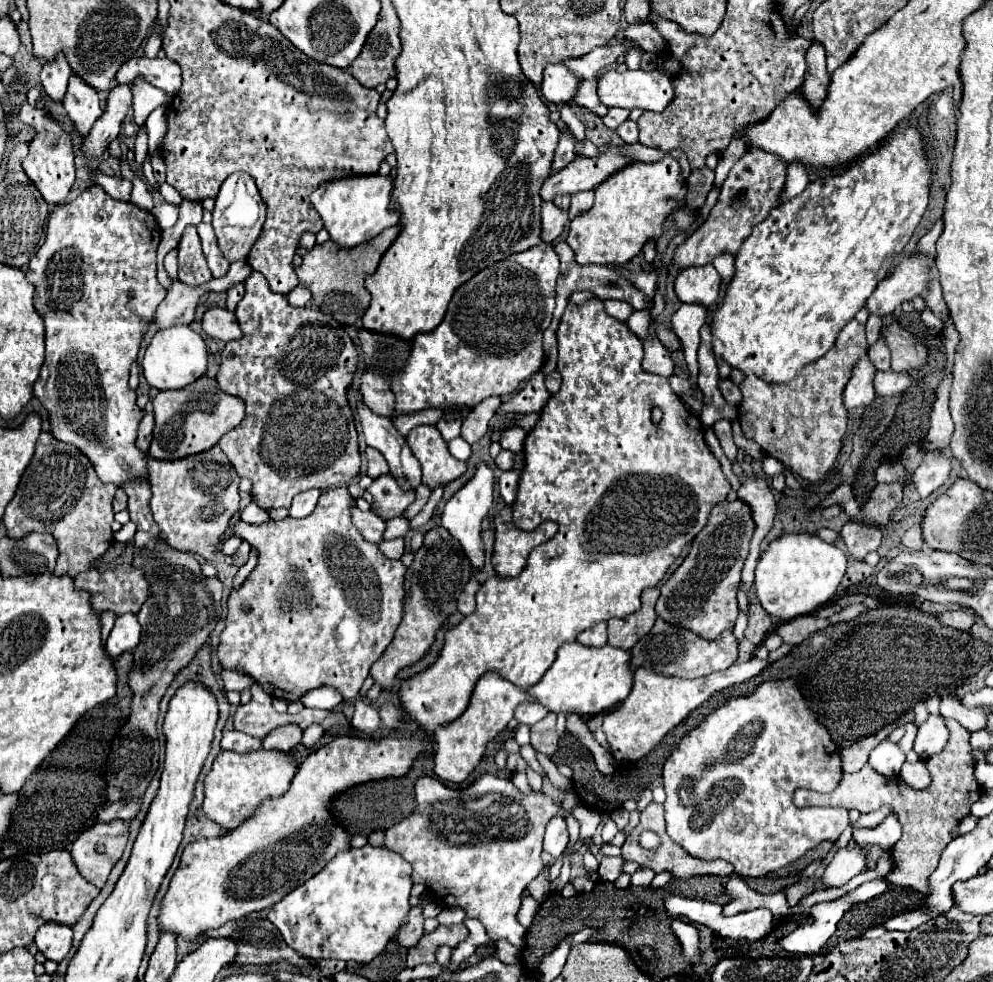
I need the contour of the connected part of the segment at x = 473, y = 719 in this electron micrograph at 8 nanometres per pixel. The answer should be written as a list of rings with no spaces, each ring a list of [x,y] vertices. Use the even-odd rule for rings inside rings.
[[[485,673],[473,691],[467,711],[453,723],[439,727],[435,731],[435,741],[437,741],[435,767],[433,767],[435,775],[449,783],[457,783],[457,785],[463,783],[479,765],[485,753],[485,745],[507,727],[507,723],[513,719],[515,707],[521,701],[533,701],[533,699],[525,689],[503,681],[497,673]]]

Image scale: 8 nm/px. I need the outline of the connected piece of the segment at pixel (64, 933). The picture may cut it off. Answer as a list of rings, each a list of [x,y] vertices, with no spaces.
[[[45,923],[39,927],[35,935],[35,945],[47,959],[59,963],[69,953],[71,939],[73,939],[71,927],[57,925],[57,923]]]

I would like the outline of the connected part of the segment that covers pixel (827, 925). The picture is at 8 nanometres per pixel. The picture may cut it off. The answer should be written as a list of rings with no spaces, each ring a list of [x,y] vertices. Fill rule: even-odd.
[[[875,879],[875,881],[869,881],[869,883],[859,885],[857,889],[853,889],[853,891],[849,891],[849,893],[845,893],[843,897],[839,897],[839,899],[835,899],[835,901],[829,901],[829,903],[817,903],[817,905],[813,905],[813,909],[811,909],[811,917],[813,917],[813,921],[811,921],[811,923],[807,923],[807,925],[799,925],[799,927],[797,927],[791,935],[783,937],[783,939],[781,939],[783,949],[785,949],[785,951],[789,951],[789,953],[817,955],[817,953],[821,951],[821,947],[827,943],[827,939],[835,933],[835,927],[837,927],[839,919],[841,919],[841,917],[843,917],[843,915],[845,915],[851,907],[855,907],[855,905],[859,905],[859,903],[865,903],[865,901],[869,901],[869,899],[873,899],[873,897],[881,895],[887,887],[889,887],[889,883],[887,883],[885,879]]]

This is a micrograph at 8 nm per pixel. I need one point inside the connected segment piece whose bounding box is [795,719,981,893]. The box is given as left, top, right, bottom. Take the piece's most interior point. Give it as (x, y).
(929, 817)

